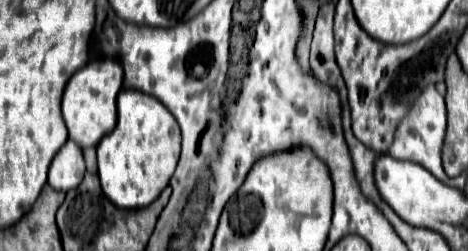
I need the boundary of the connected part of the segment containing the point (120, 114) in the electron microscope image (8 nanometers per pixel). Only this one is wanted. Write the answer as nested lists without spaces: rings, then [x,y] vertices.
[[[121,90],[117,96],[117,126],[97,146],[99,180],[105,196],[119,208],[149,206],[169,184],[181,152],[177,120],[157,98],[139,90]]]

